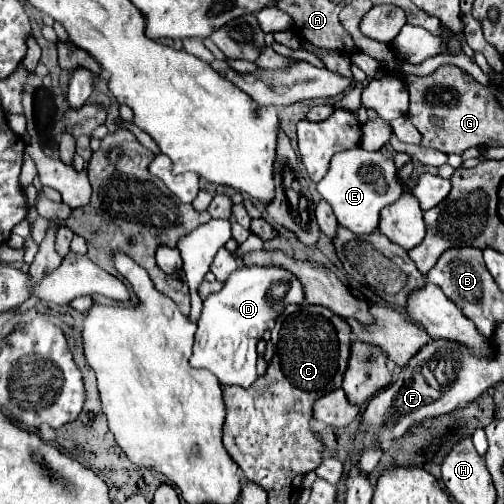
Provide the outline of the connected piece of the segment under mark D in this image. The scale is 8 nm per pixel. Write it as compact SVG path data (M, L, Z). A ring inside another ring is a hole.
M242 267L236 269L224 283L222 291L212 293L204 299L202 317L198 321L194 353L190 365L196 369L208 369L218 377L222 385L238 385L242 389L250 387L256 375L256 345L262 335L270 329L270 323L278 319L286 305L304 303L302 285L298 279L278 267ZM274 283L286 285L286 295L280 301L270 301L270 289Z

